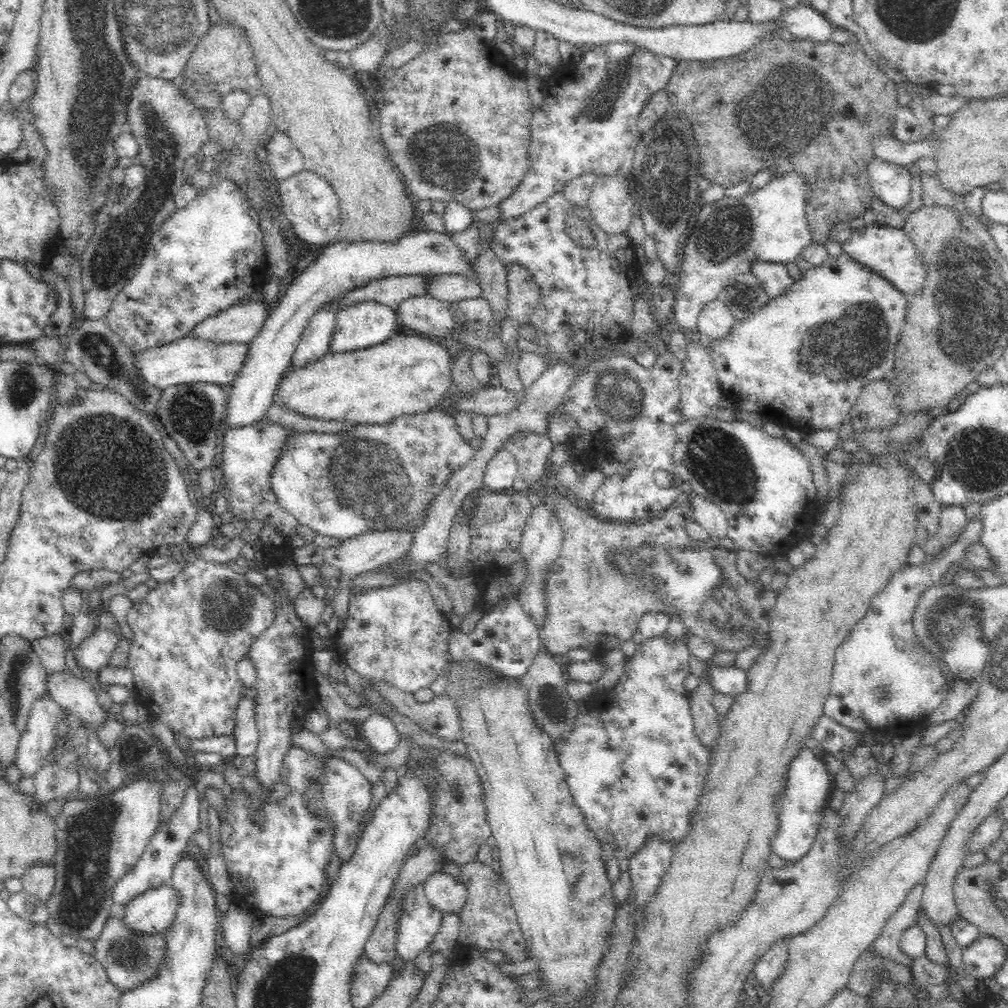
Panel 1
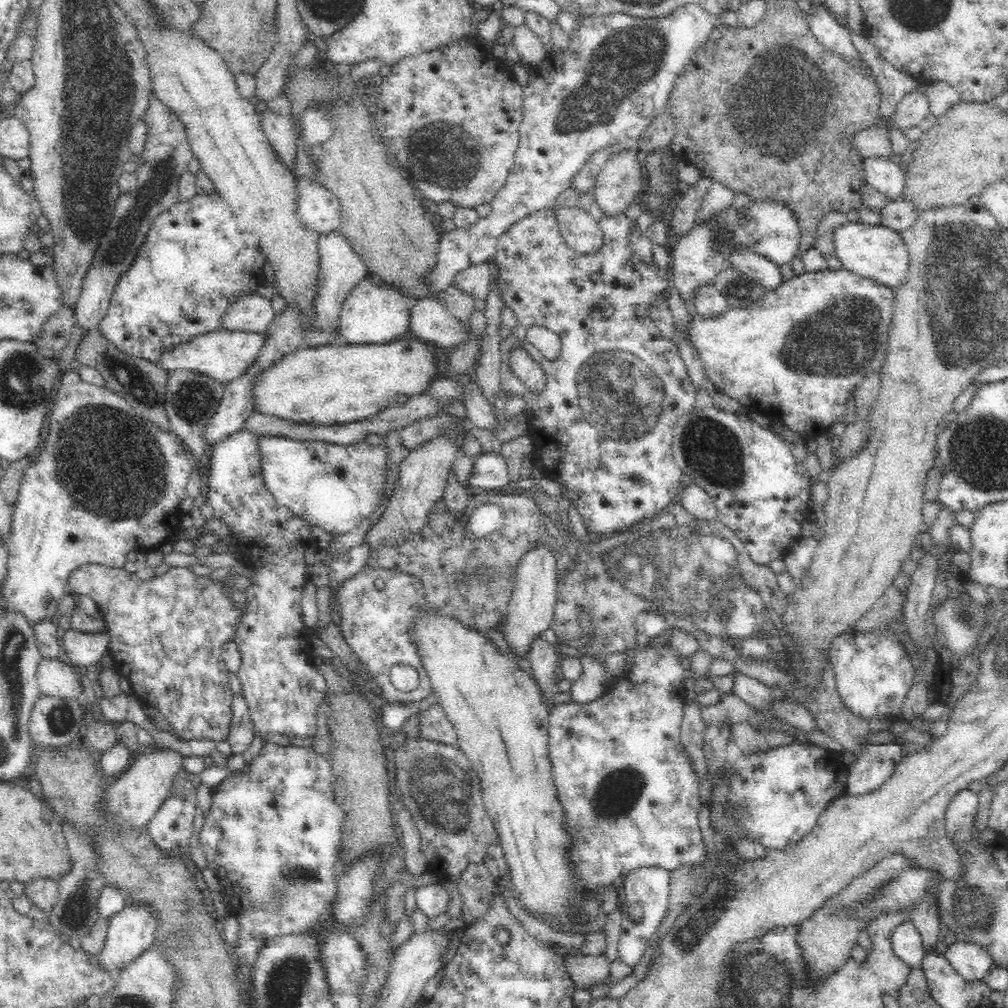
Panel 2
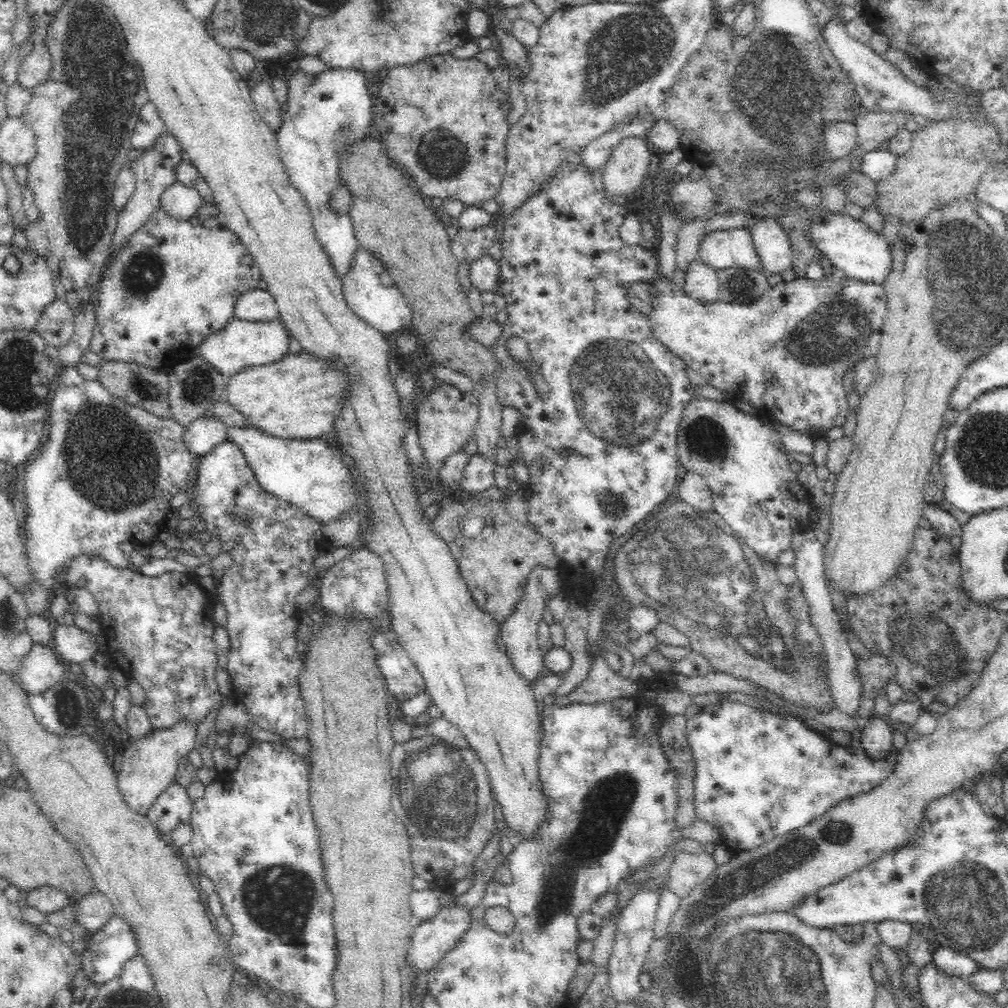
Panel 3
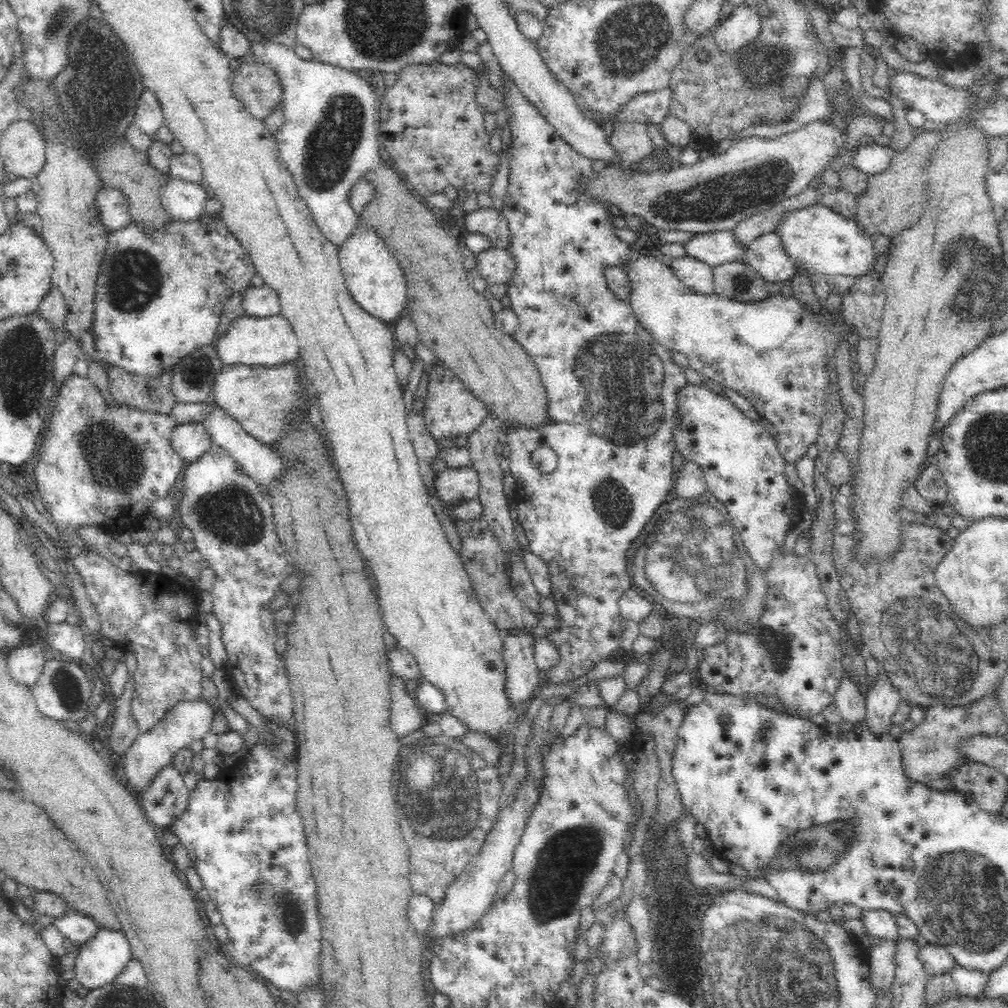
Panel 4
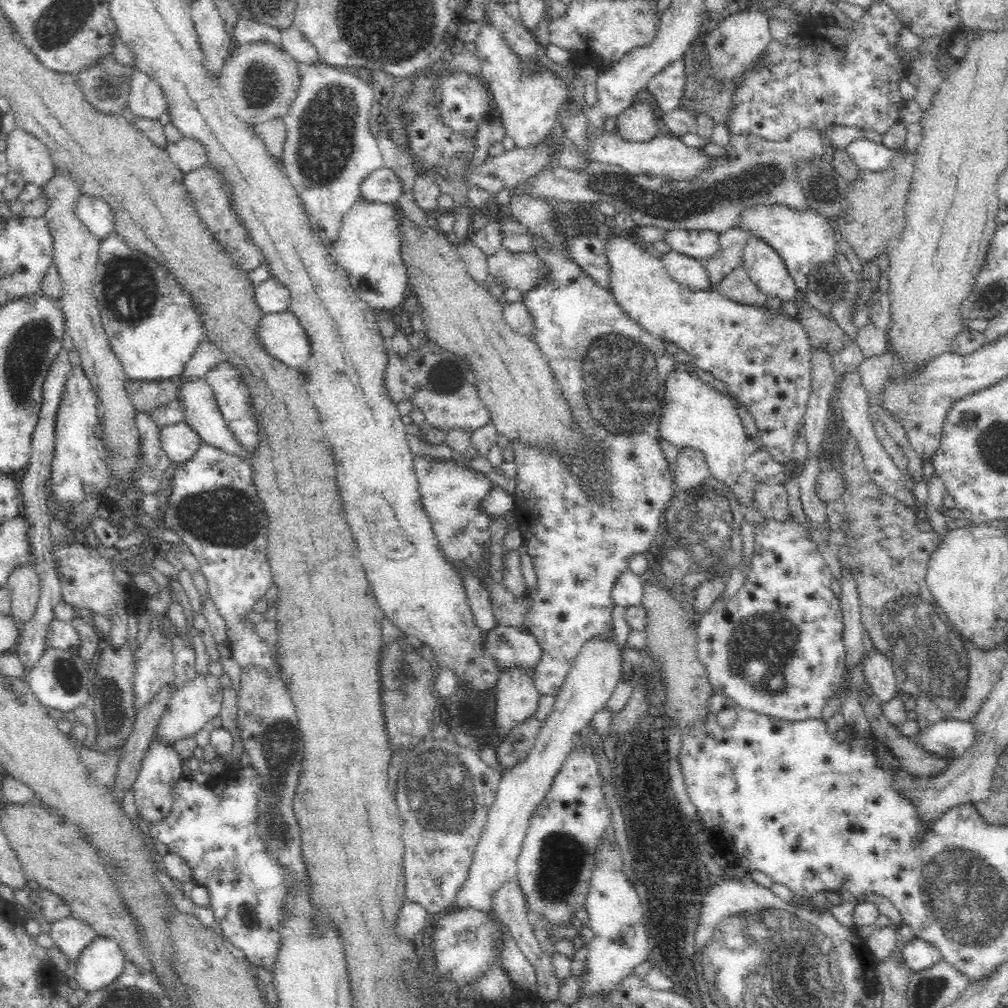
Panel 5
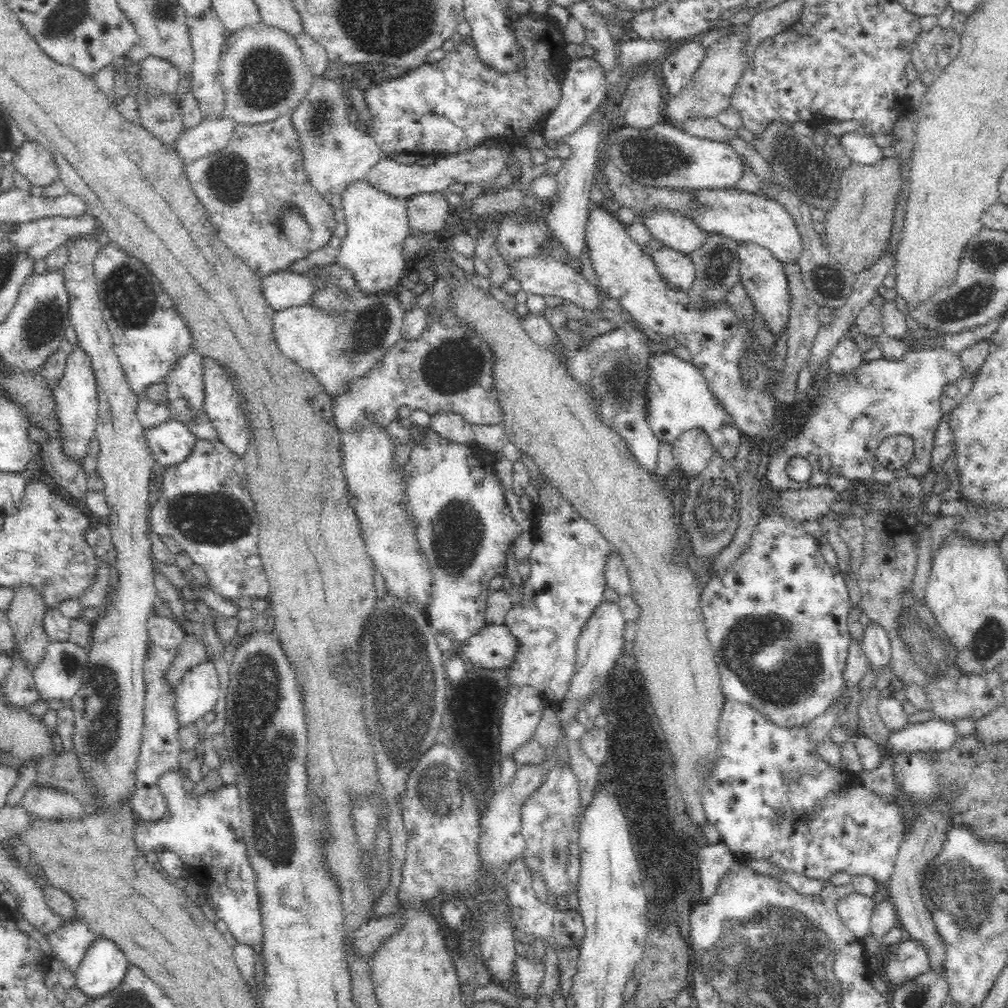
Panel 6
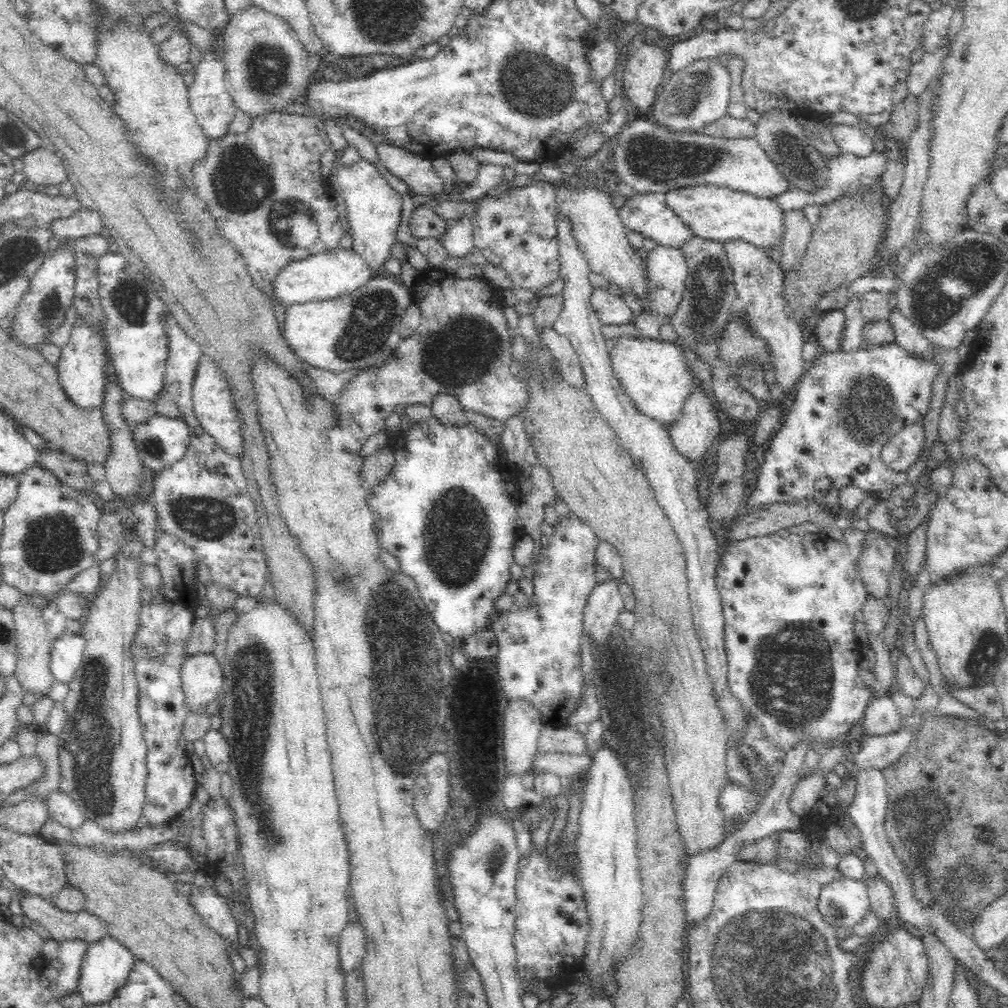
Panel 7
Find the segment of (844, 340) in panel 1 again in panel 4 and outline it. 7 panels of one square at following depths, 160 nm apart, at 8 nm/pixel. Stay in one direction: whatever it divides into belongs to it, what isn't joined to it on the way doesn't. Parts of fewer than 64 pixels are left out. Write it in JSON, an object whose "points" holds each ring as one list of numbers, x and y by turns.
{"points":[[633,253,627,258,627,261,623,262,621,266,628,279,628,296,625,300,630,307,631,312,636,317,638,322,642,323,642,326,652,335,652,338,663,347,666,347,671,352,682,352,686,354,690,361,690,367,695,369,702,378,711,379,717,382,719,385,726,389,735,391,742,395,748,401,754,405,754,409,758,414,764,417,764,420,768,420,768,424,774,428,774,443,776,444,779,453,787,463,794,463,800,459,806,450,812,444,815,444,817,440,820,422,822,422,822,415,824,413,824,400,826,400,826,363,828,363,828,355,832,355,835,352,835,342,840,335,850,334,851,330,856,330,860,337,878,337,879,328,881,326,883,317,883,310,885,307,886,293,884,285,880,280,880,277,874,274,860,275,856,278,855,284,853,284,848,294,842,294,842,307,844,307,844,314,842,316,829,316,824,311,822,316,815,316,811,314,811,310,805,310,793,296,784,297,779,293,776,296,769,296,761,301,754,302,740,302,734,299,718,296,716,293,712,294,696,294,692,290,687,290,686,287,678,280,678,277,673,273,673,270,668,267,668,264,664,261,658,261,652,256,644,255,641,253]]}

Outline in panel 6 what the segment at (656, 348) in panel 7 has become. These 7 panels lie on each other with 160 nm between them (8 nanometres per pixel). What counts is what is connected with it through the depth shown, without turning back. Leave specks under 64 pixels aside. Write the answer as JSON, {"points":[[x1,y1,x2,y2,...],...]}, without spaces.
{"points":[[673,351,650,352,642,371,646,373,646,406,643,406,645,419,660,443,672,443,690,428,703,428,711,437,714,449,718,449,726,459,734,459,741,445,742,433,733,418,714,399,708,382,696,366,678,358]]}

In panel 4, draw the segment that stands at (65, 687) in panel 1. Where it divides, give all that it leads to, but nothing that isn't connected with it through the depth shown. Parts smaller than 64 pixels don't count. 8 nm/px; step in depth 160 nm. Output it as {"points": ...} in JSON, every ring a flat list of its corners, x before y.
{"points":[[32,646,14,648,6,653,7,667,11,677,21,685,31,687,46,660,40,649]]}

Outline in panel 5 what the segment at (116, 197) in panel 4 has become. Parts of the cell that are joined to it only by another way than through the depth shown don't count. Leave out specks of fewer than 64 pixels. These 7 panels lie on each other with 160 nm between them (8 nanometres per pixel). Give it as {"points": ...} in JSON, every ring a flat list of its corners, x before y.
{"points":[[80,195,75,202,73,215,88,227,88,230,101,241,114,230,115,220,111,208,102,198]]}

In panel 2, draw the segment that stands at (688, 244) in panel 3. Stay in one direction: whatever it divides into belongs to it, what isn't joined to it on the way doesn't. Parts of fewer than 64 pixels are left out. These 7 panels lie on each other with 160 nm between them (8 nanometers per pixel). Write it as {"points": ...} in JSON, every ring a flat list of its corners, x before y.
{"points":[[711,179,702,204,694,217,694,226,710,224,714,220,716,212,722,212,723,209,729,208,732,204,733,196,733,190,724,186,720,181]]}

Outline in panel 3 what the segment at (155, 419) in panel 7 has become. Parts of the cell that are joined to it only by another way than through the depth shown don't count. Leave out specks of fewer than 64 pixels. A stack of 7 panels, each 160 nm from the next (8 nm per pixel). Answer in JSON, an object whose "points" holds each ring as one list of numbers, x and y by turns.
{"points":[[200,416,184,428,182,441,194,457,204,456,218,444,226,441,226,425,216,418]]}

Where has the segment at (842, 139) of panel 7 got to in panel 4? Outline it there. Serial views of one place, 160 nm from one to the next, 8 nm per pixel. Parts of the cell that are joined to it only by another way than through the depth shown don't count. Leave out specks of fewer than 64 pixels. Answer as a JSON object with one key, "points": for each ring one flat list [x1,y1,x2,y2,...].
{"points":[[860,143,851,152,851,160,857,170,868,176,887,170,895,153,895,150,884,144]]}

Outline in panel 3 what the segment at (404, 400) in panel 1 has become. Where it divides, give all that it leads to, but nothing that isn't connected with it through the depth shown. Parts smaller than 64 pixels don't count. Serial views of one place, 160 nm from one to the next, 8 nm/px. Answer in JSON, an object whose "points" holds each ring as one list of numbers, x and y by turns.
{"points":[[301,351,297,354,286,354,277,362,248,367,238,374,226,377,226,401,246,418,250,427,262,431,264,435,294,441,324,440,325,437,332,436,332,420,340,406,340,396,344,388,348,388,348,382,344,381,340,367,328,367,328,364,320,363]]}

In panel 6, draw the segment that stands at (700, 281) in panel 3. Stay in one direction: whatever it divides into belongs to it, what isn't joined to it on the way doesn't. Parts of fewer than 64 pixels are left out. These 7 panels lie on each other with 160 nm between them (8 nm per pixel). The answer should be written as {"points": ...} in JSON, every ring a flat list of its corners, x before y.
{"points":[[662,247,652,251,651,260,659,277,676,292,688,292,695,279,695,268,690,262,689,255,677,250]]}

